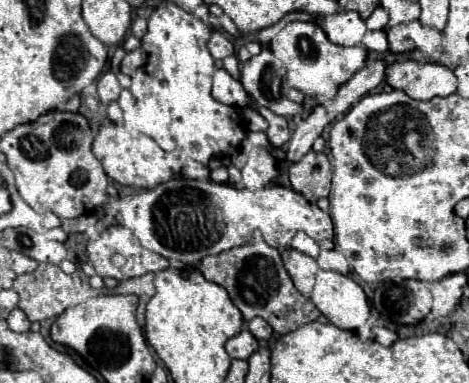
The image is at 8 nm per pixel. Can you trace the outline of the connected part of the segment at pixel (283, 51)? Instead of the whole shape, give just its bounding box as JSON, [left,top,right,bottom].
[269,21,367,103]

